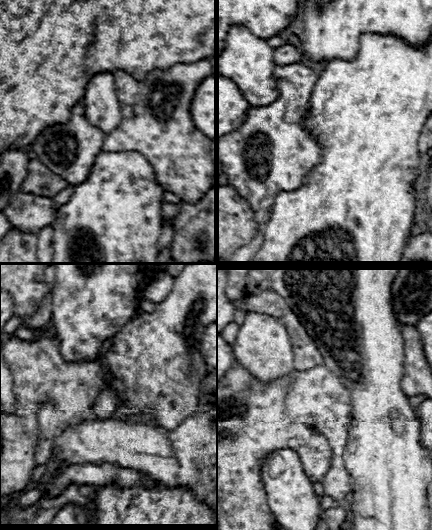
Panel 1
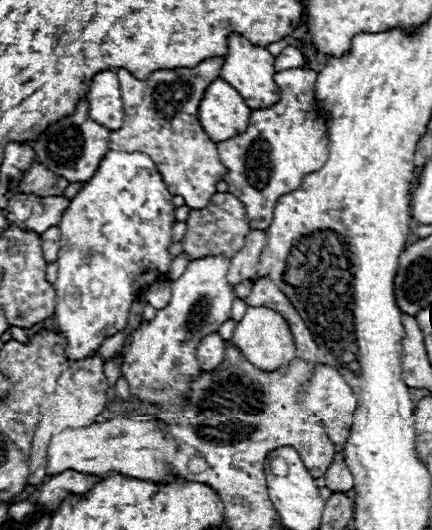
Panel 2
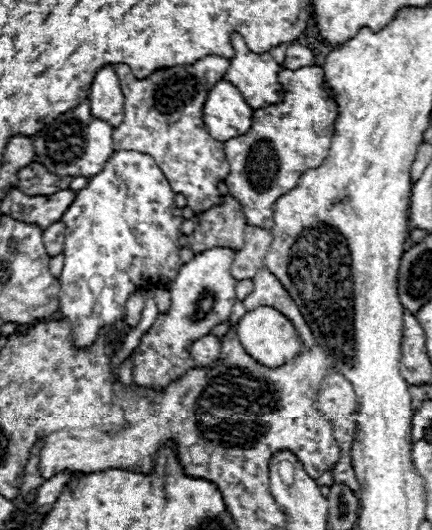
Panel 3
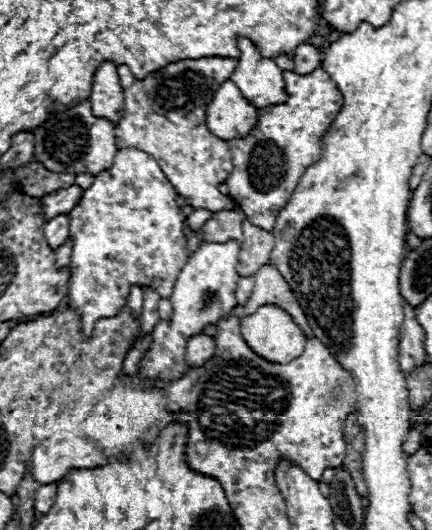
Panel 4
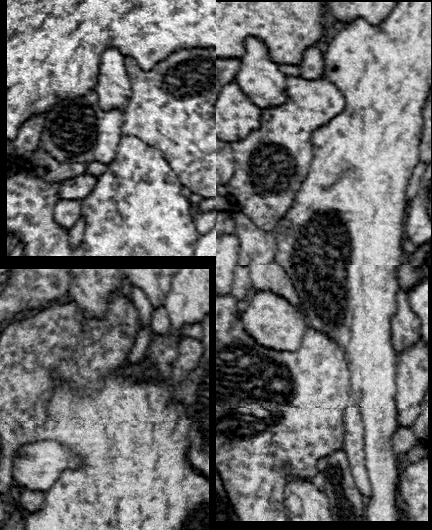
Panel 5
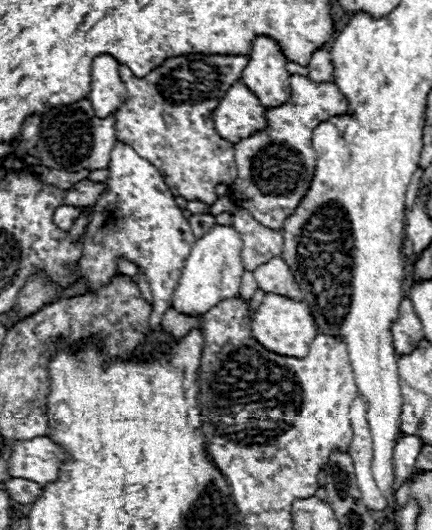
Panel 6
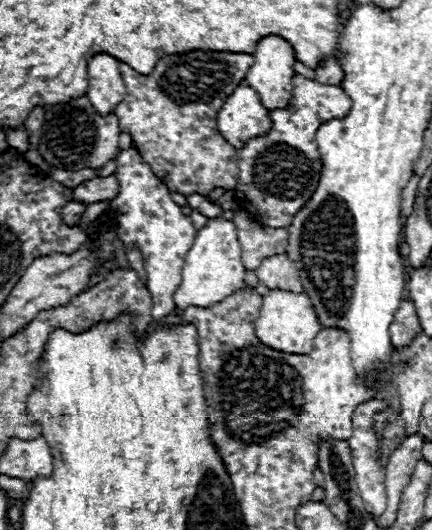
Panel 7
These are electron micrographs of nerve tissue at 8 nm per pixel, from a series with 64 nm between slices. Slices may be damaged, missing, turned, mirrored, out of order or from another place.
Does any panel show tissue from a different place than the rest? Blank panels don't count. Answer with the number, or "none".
none

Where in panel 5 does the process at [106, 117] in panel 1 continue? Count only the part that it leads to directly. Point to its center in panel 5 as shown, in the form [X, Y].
[114, 87]

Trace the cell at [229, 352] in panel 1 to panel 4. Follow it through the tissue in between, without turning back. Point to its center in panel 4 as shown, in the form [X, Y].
[201, 349]

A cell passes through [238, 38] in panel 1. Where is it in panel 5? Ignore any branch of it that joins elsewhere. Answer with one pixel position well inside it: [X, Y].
[263, 82]

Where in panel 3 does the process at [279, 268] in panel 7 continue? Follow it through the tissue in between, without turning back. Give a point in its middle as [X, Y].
[267, 291]

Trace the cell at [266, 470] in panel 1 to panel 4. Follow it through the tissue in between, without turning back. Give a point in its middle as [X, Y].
[312, 518]

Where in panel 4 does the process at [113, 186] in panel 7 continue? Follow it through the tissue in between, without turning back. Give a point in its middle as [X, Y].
[59, 203]

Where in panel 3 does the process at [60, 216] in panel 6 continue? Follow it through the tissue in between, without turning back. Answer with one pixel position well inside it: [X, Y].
[53, 237]

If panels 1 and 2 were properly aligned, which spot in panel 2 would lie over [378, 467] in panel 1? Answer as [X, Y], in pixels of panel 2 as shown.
[376, 462]

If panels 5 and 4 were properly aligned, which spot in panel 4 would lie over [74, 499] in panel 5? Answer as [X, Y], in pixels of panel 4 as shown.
[81, 495]

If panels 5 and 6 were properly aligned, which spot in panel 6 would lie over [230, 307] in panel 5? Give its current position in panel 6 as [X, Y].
[235, 316]

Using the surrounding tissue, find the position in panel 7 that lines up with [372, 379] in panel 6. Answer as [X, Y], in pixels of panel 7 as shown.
[372, 379]

